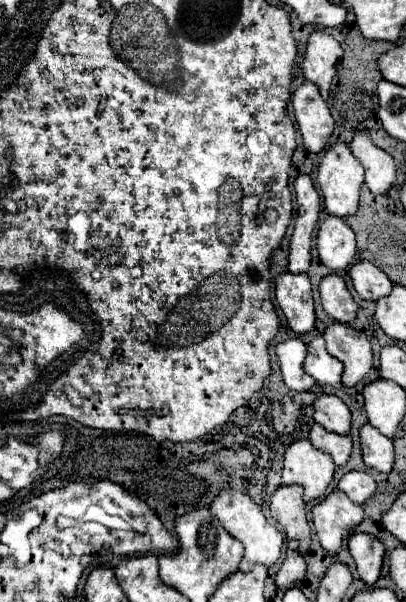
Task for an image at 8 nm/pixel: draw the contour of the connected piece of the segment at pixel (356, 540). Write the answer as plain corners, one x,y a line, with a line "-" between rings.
352,534
348,538
348,548
356,562
360,580
366,586
374,586
382,570
382,558
384,558
382,542
370,534

